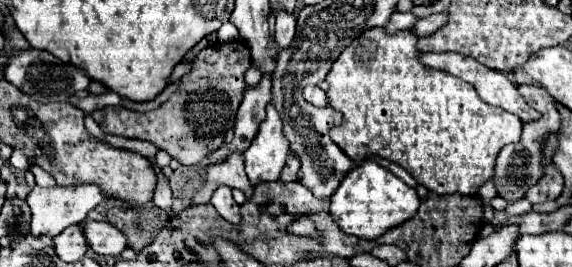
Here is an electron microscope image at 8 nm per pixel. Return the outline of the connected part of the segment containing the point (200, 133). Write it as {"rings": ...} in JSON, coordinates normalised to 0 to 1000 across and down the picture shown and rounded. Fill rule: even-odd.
{"rings":[[[397,161],[358,176],[337,228],[330,273],[316,288],[313,341],[306,341],[285,393],[271,416],[240,423],[219,401],[180,401],[159,416],[159,438],[173,461],[184,498],[215,506],[222,521],[253,521],[278,558],[292,566],[320,618],[341,618],[372,566],[379,566],[397,498],[411,468],[411,431],[418,386],[425,371],[428,333],[428,266],[439,243],[435,176],[421,161],[418,176],[404,176]]]}

